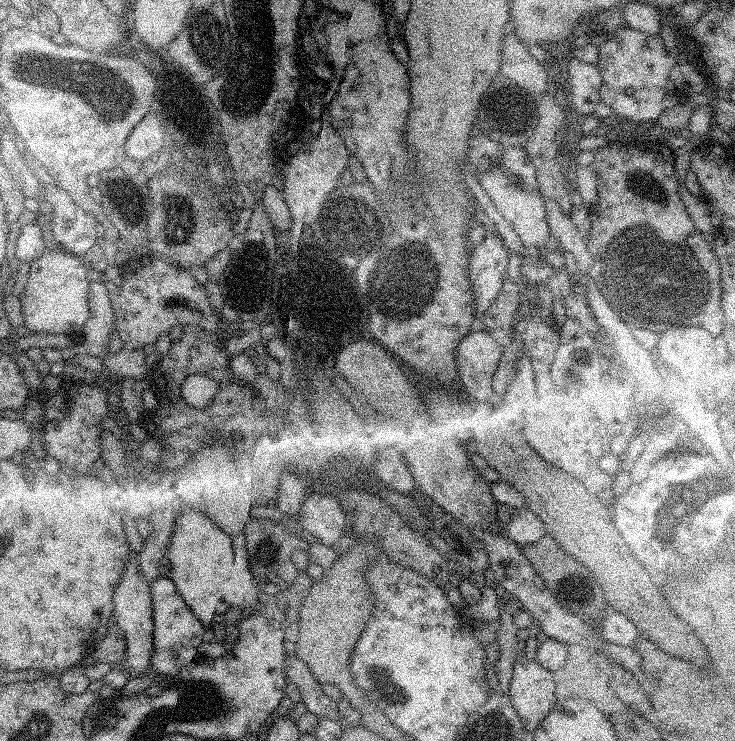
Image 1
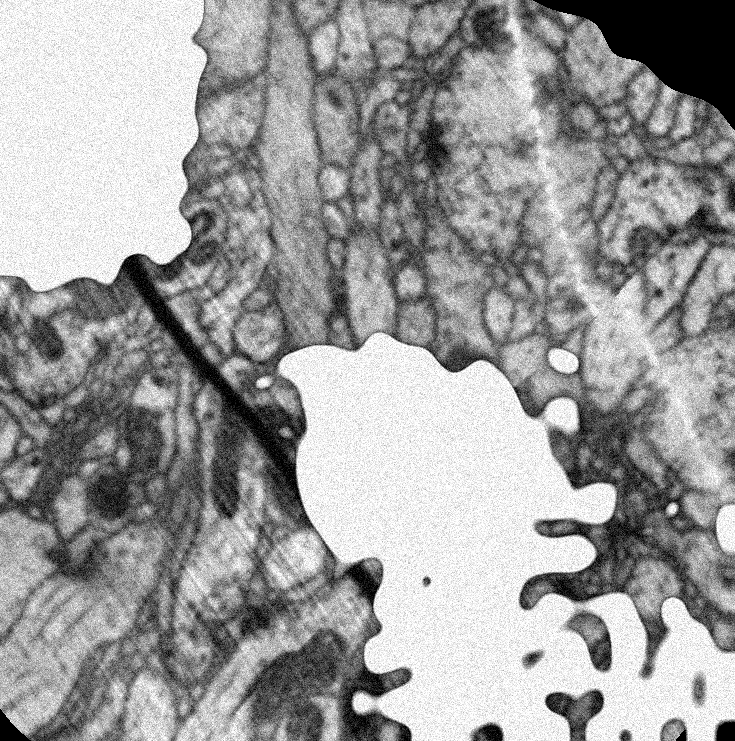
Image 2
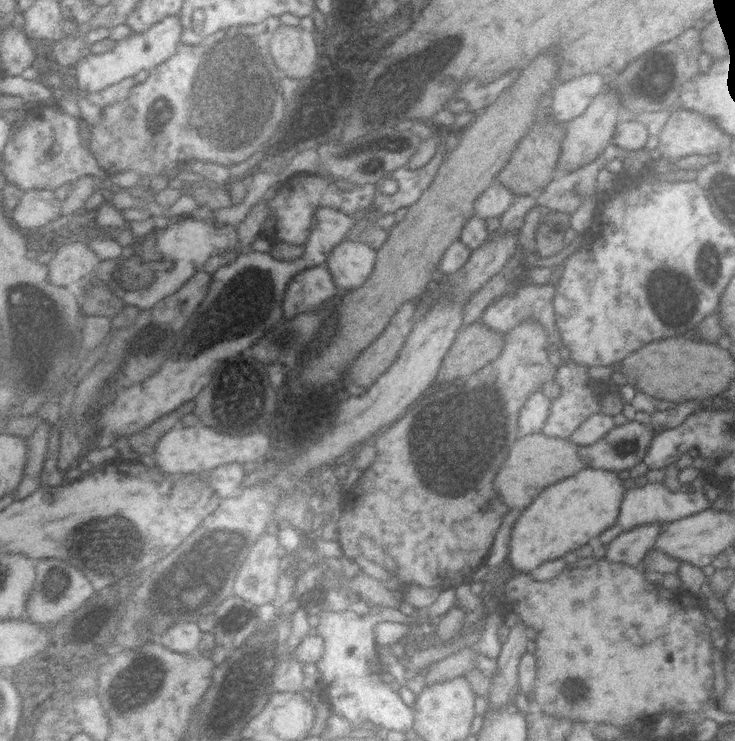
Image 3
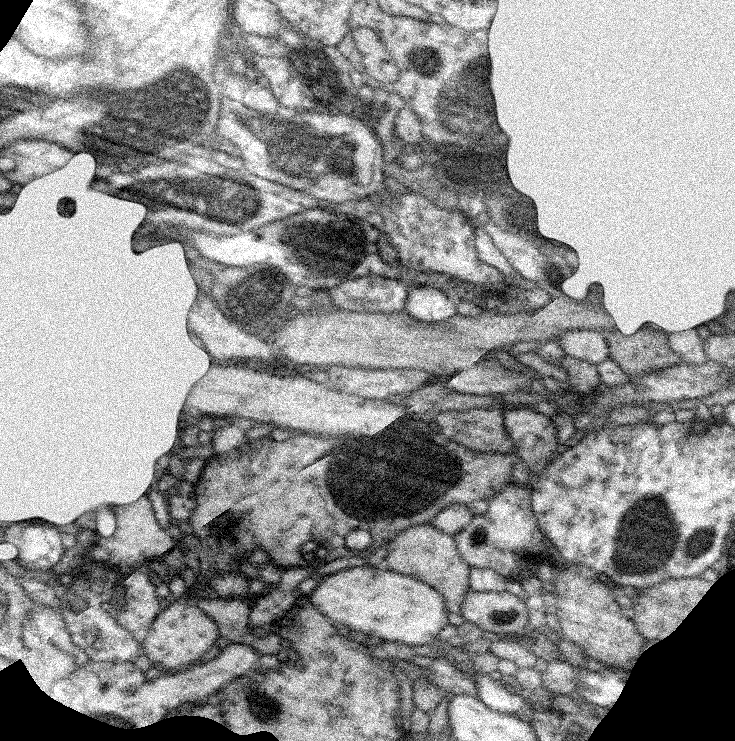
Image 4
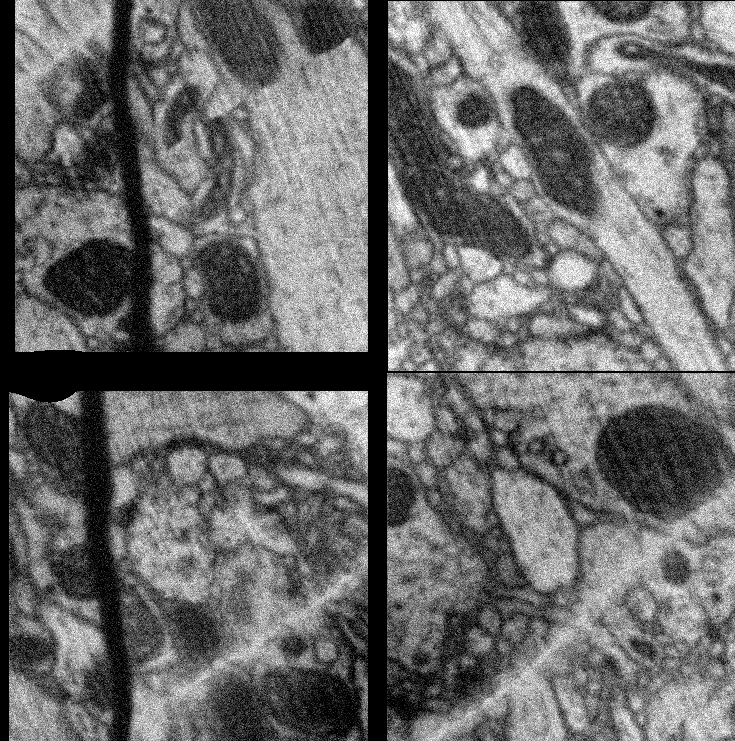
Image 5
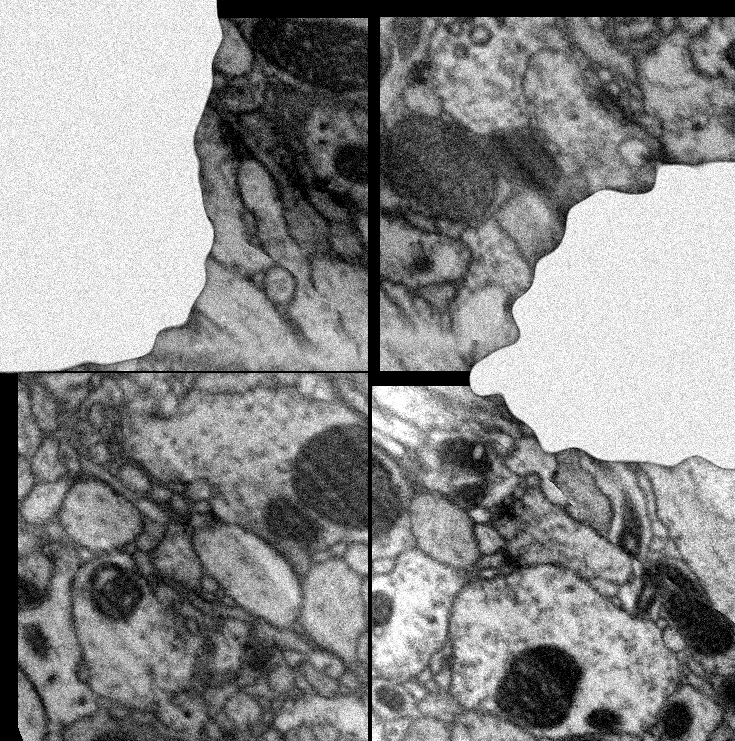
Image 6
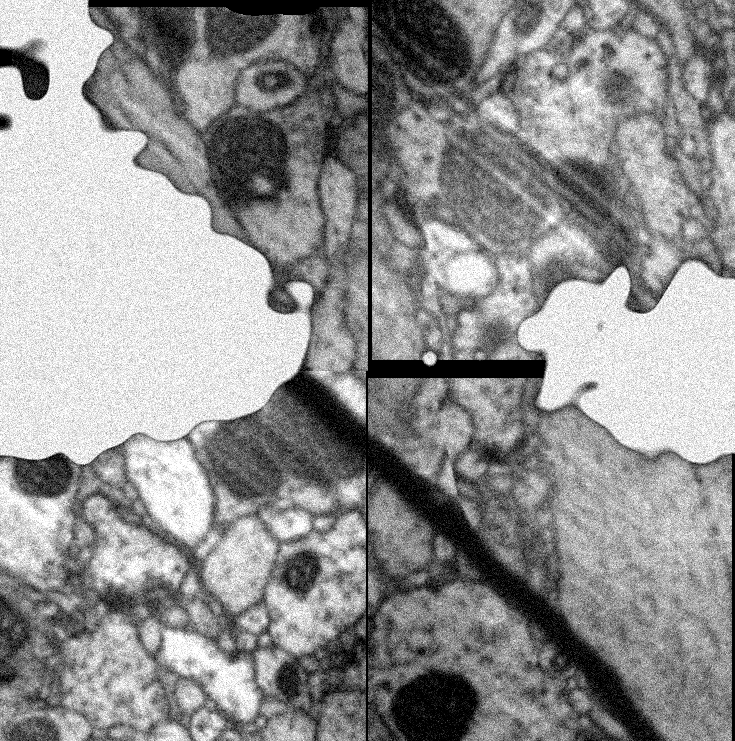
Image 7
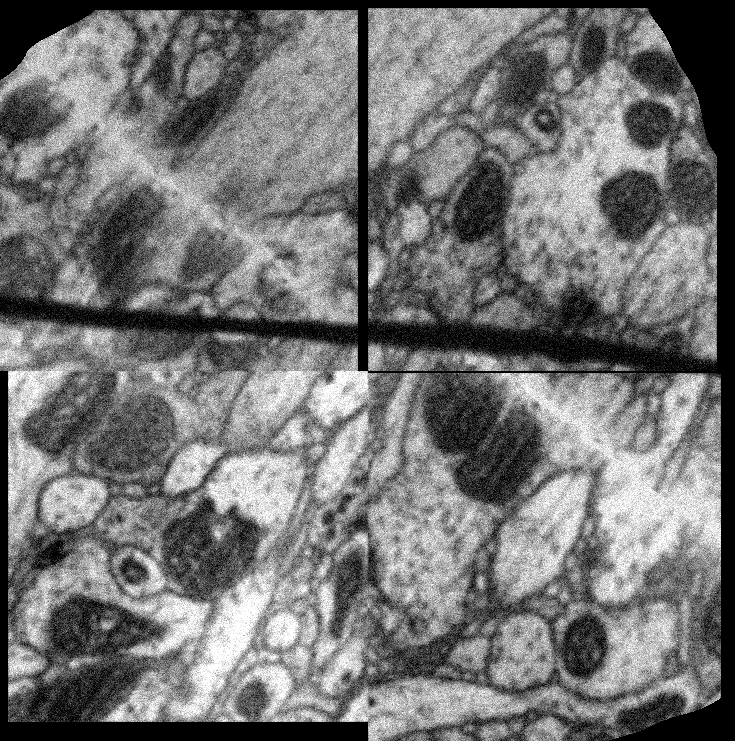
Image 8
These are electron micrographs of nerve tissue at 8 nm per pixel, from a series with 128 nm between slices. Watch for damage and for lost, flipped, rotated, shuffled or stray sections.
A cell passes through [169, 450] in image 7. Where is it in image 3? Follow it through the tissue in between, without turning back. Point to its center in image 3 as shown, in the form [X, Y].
[570, 512]

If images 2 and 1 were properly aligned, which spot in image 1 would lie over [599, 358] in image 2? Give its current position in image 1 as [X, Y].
[201, 533]

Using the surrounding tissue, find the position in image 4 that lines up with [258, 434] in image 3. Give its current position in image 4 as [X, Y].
[232, 339]

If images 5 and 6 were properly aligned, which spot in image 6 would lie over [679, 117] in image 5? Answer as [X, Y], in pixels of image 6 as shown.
[208, 143]

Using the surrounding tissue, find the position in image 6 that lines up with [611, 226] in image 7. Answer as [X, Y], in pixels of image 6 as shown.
[558, 174]

